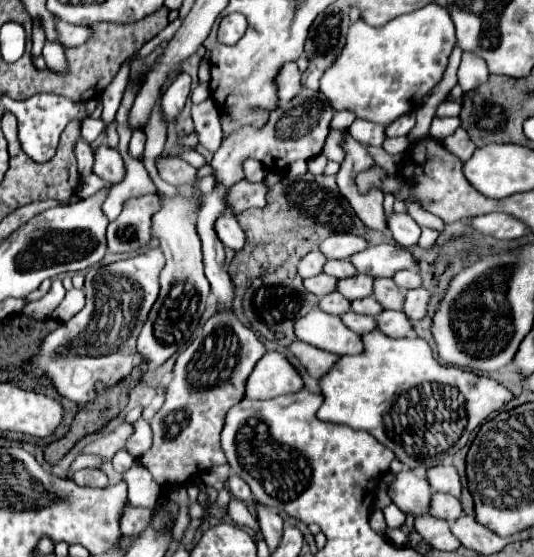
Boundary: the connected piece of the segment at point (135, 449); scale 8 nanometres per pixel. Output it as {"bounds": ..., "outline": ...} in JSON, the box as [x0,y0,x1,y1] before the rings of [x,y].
{"bounds":[127,419,153,459],"outline":[[[137,419],[135,421],[135,433],[129,437],[127,441],[127,451],[139,459],[141,455],[145,455],[145,451],[149,451],[153,443],[153,433],[151,433],[151,427],[145,419]]]}

